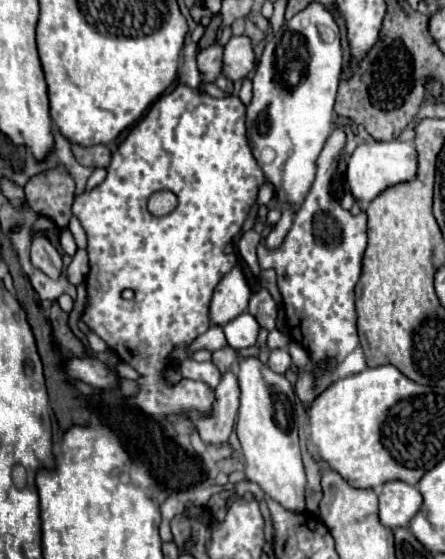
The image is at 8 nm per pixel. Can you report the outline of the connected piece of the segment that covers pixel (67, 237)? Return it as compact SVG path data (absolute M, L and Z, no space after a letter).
M62 228L62 230L60 230L60 246L62 246L62 250L64 250L66 254L74 256L76 244L74 244L74 238L72 238L72 234L70 234L68 228Z

